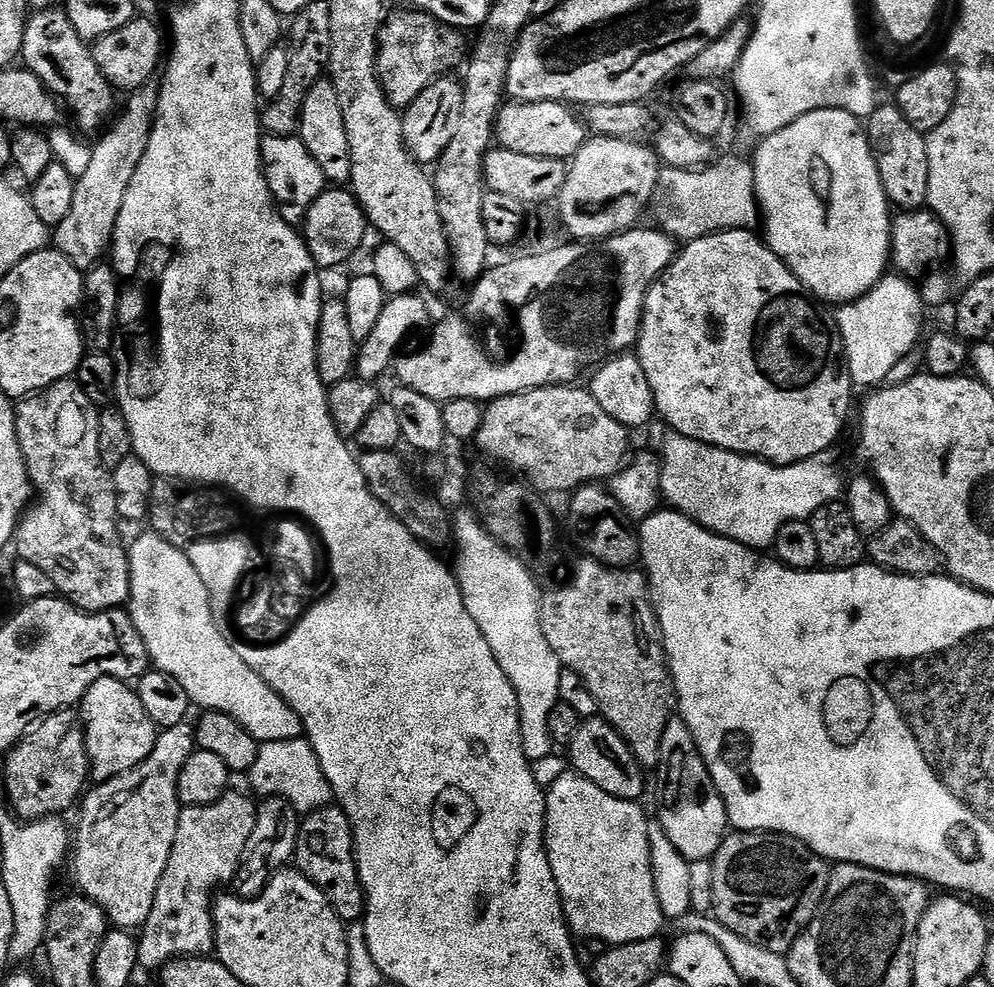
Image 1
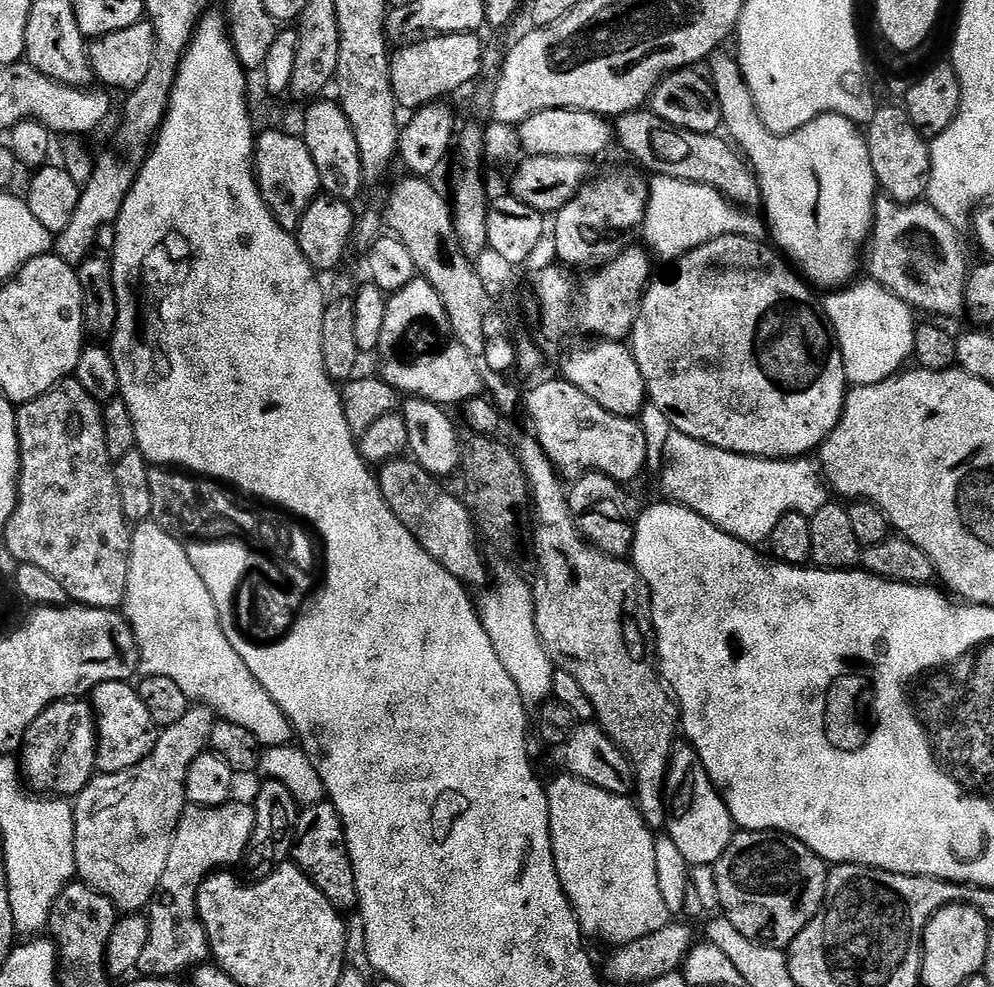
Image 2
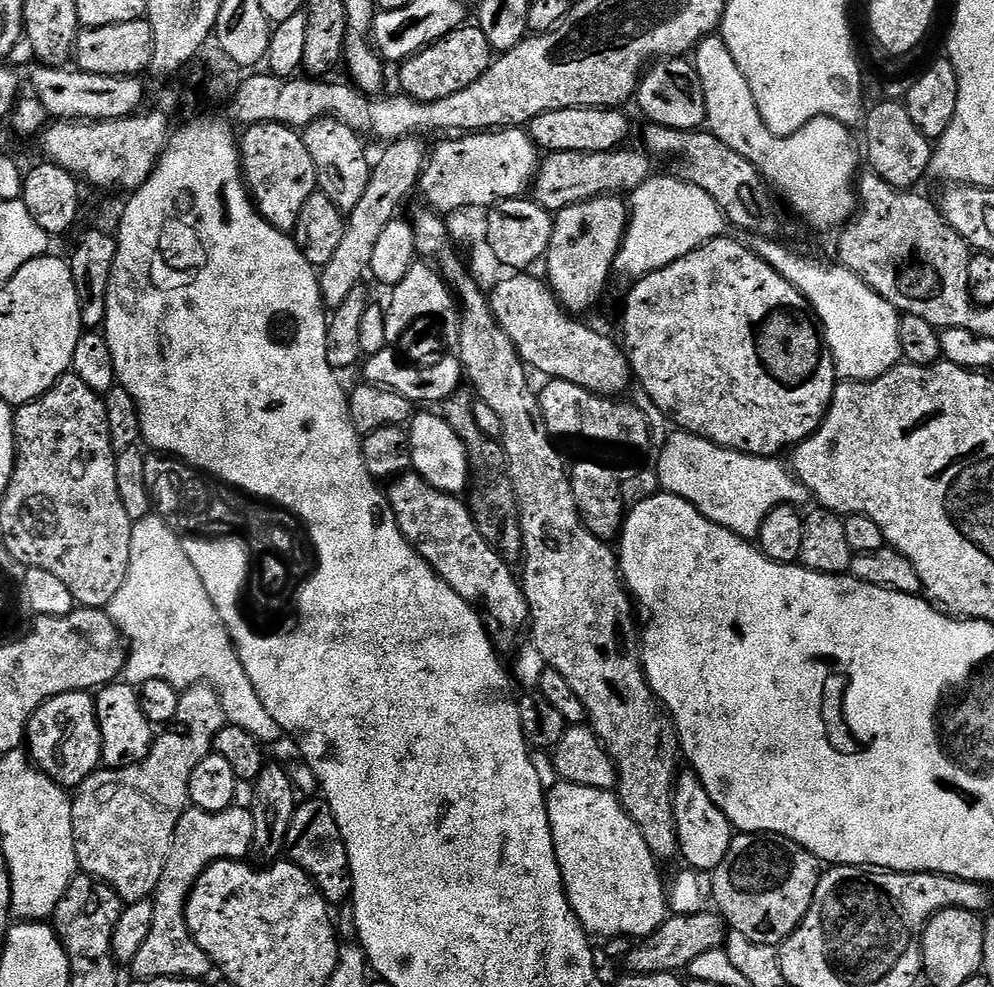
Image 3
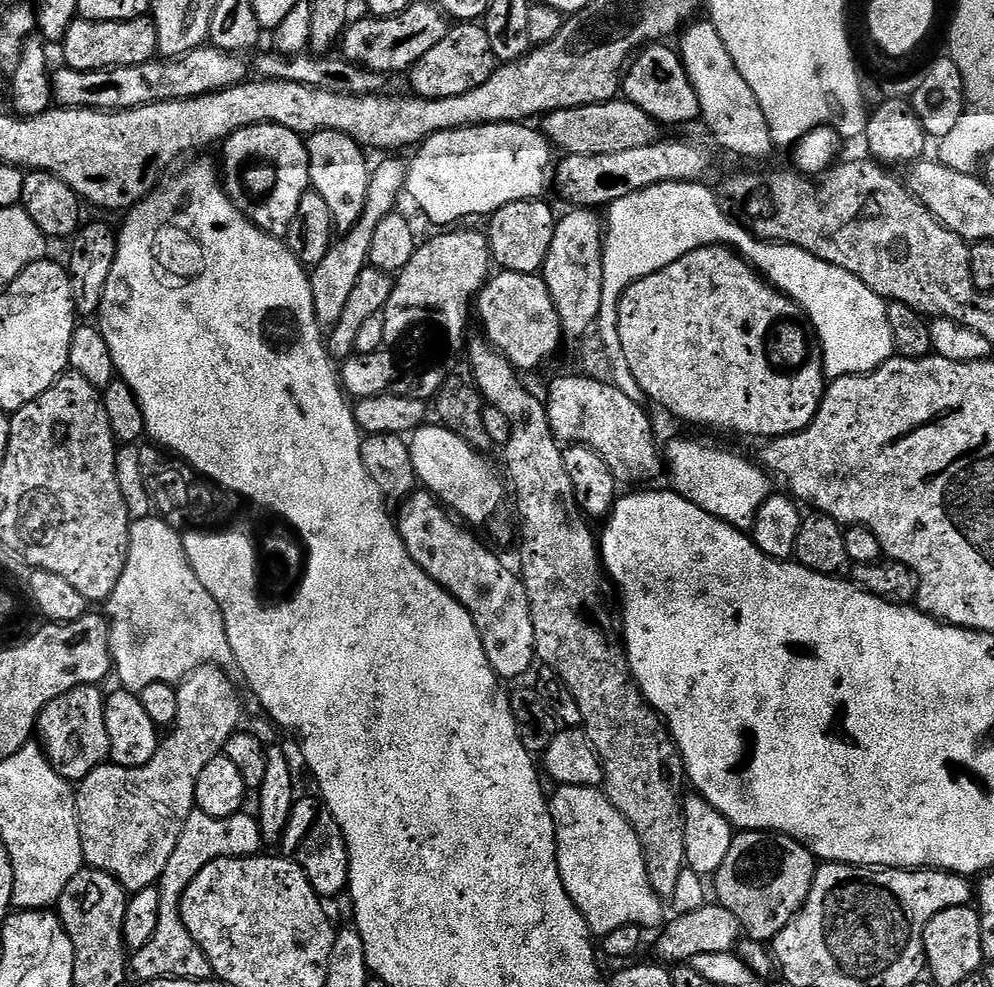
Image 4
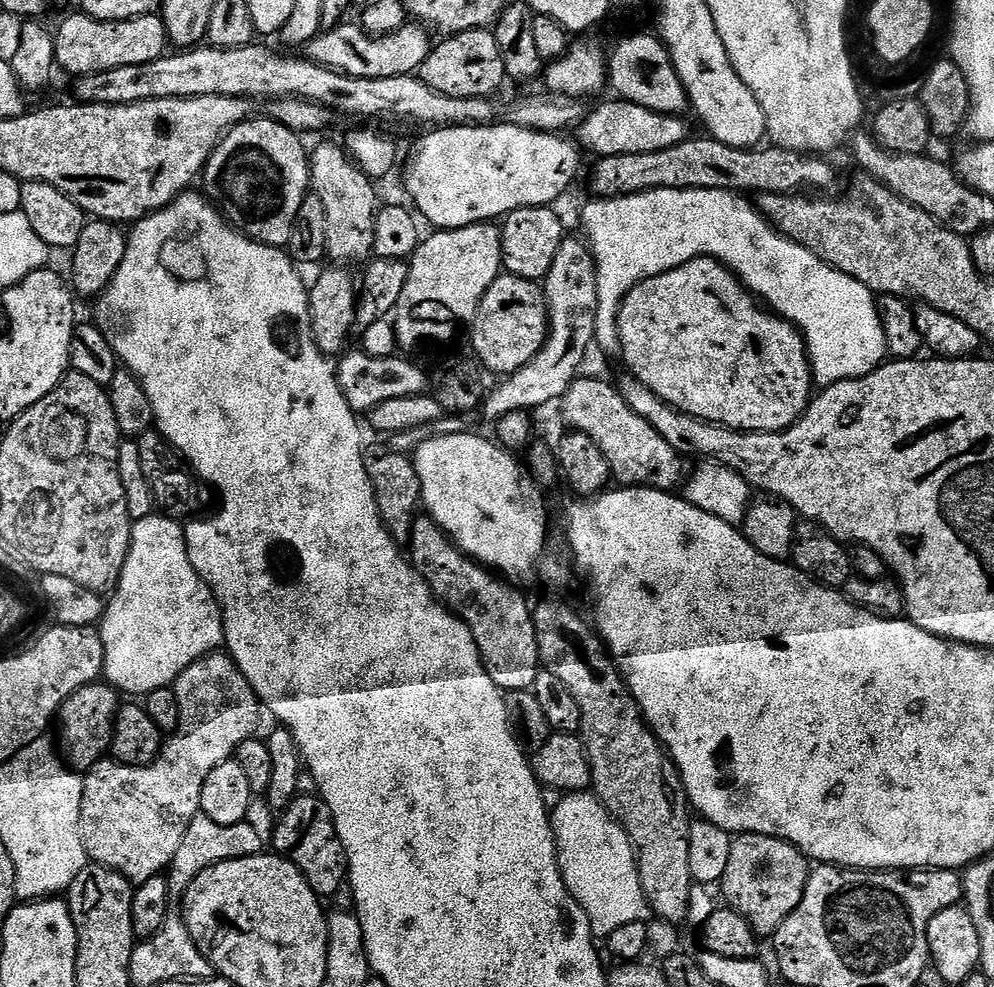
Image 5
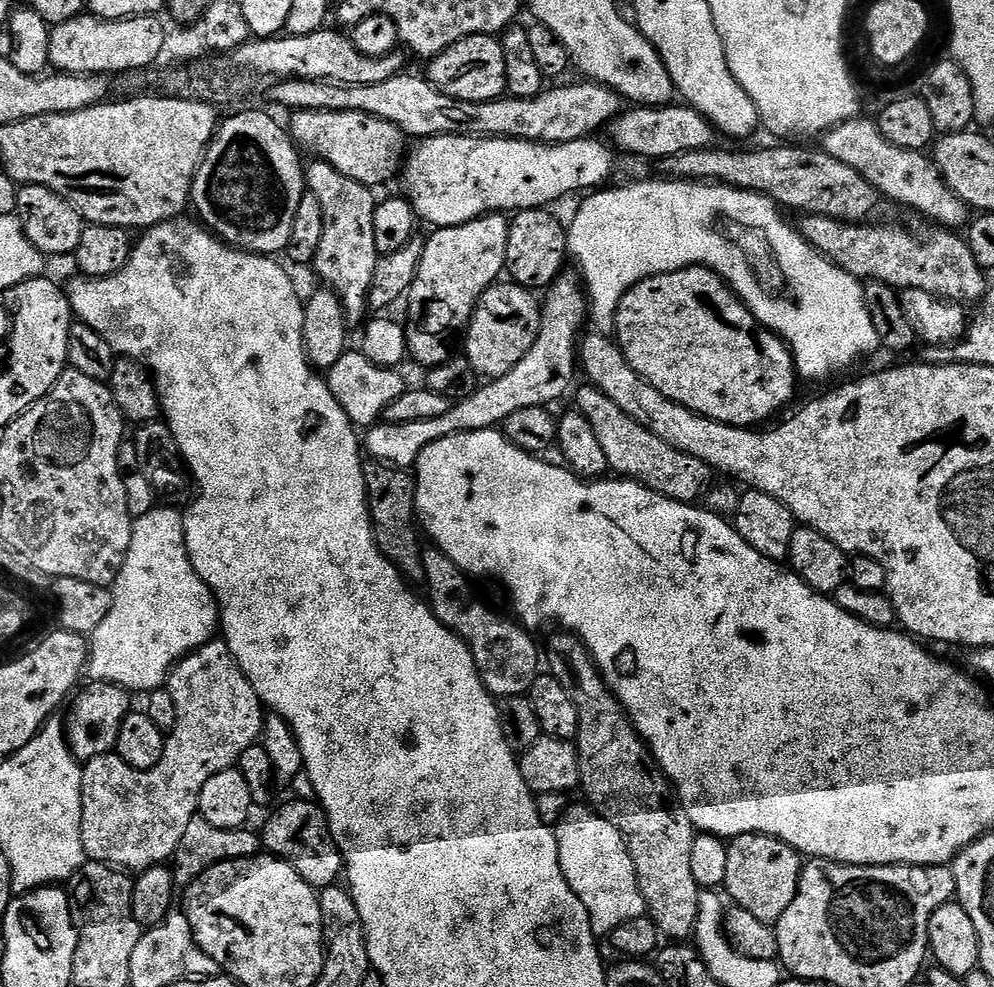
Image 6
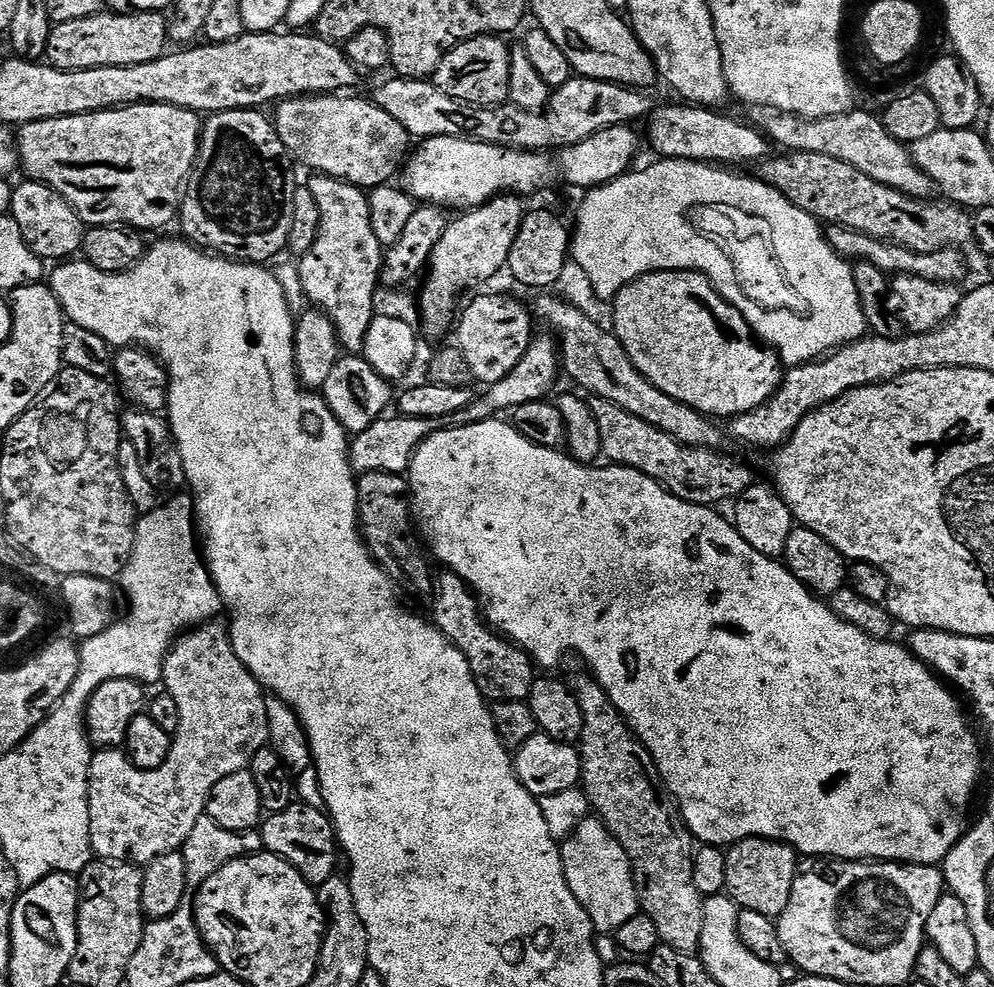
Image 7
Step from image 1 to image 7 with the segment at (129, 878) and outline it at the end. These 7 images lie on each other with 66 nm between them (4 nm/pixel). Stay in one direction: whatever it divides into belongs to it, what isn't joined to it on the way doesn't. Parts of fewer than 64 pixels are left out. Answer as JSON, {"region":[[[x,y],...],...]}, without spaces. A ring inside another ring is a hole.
{"region":[[[220,622],[201,624],[181,636],[164,658],[161,681],[177,703],[180,715],[180,725],[172,737],[172,752],[166,762],[158,770],[143,772],[134,767],[123,751],[100,750],[93,755],[88,771],[89,836],[92,851],[99,859],[147,866],[160,856],[181,851],[186,838],[190,838],[190,830],[194,830],[194,822],[205,815],[214,786],[230,774],[245,771],[254,754],[269,743],[265,689],[246,670],[238,654],[234,654],[229,629],[216,623]]]}

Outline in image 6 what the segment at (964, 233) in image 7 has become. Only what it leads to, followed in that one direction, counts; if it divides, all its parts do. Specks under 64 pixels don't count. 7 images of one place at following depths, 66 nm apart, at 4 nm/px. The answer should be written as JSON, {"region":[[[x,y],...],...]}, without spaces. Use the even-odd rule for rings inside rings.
{"region":[[[713,146],[702,150],[686,150],[686,154],[674,154],[670,158],[659,161],[659,175],[674,180],[695,180],[697,182],[715,182],[725,184],[728,188],[741,188],[747,192],[757,192],[770,198],[781,209],[793,208],[799,214],[809,216],[825,216],[835,220],[864,222],[876,212],[878,193],[875,188],[858,174],[858,170],[850,170],[846,162],[838,162],[838,158],[830,158],[819,147],[816,148],[756,148],[753,152],[731,152],[728,148]]]}

